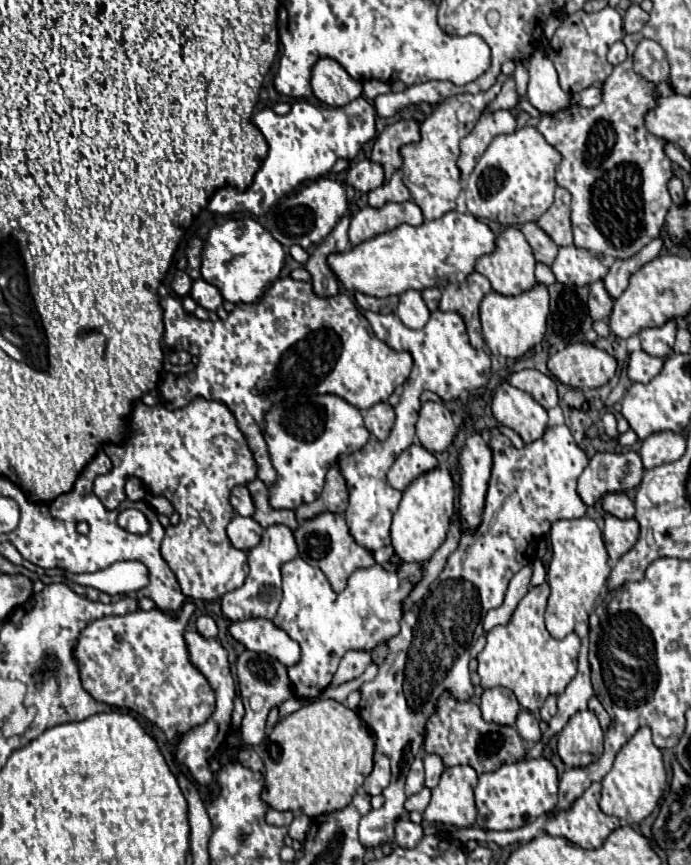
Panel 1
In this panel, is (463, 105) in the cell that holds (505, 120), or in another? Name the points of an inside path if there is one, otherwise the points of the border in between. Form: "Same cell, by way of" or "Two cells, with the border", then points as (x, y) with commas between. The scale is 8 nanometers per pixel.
Two cells, with the border (463, 181), (462, 171), (459, 169), (458, 164), (459, 157), (461, 156), (461, 139), (471, 133), (482, 112), (487, 109)

